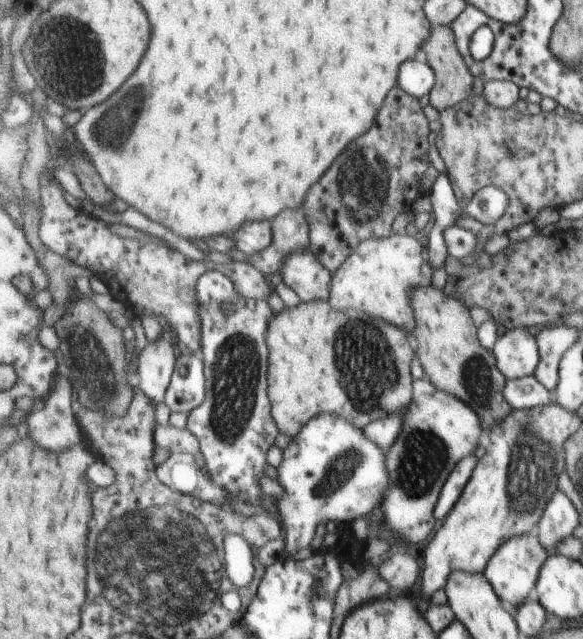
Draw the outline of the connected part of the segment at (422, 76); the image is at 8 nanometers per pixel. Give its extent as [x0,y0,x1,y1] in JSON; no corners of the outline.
[398,56,436,97]

